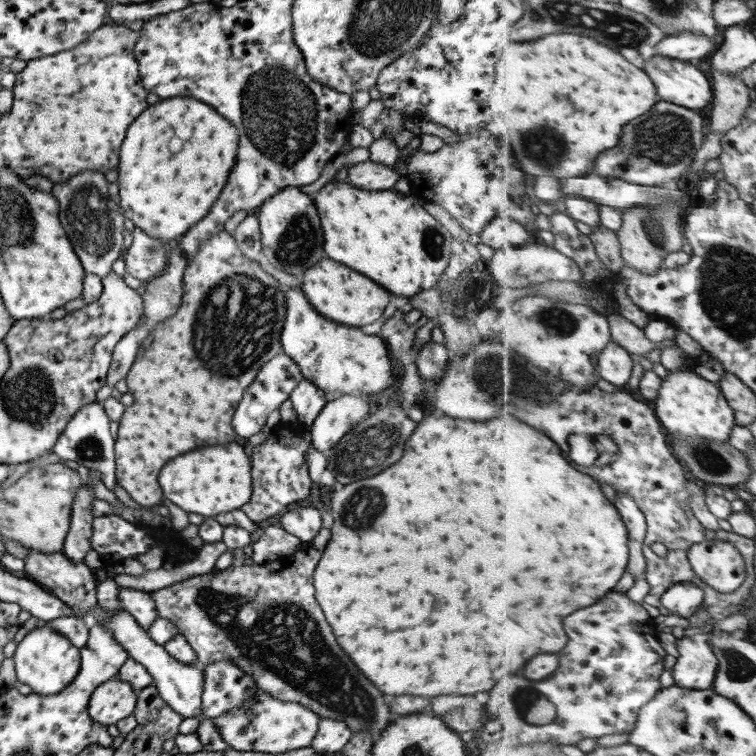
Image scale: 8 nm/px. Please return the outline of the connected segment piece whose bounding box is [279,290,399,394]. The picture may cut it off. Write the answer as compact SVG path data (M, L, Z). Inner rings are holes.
M289 290L287 314L279 339L281 352L299 367L302 378L312 382L323 392L339 391L345 394L378 393L398 382L393 360L381 336L363 334L357 328L339 326L321 318L303 298L301 290Z

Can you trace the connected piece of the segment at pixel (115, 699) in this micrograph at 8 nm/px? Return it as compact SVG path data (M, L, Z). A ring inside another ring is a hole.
M117 678L102 682L90 694L87 714L106 728L132 714L137 691Z

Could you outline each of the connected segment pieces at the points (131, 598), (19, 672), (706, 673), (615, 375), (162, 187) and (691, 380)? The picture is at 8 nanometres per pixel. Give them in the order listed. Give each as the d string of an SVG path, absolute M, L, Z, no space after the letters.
M117 587L117 601L119 601L121 609L127 612L141 630L147 634L147 628L151 628L151 624L159 618L157 609L153 608L151 594L134 588Z
M39 622L33 630L29 630L23 636L21 642L16 644L12 660L16 682L27 684L33 693L43 696L57 694L64 689L73 677L76 677L80 666L78 648L44 622Z
M711 633L695 634L689 638L678 635L677 649L680 653L672 676L677 686L691 690L709 690L719 669L719 660L713 652Z
M612 340L600 356L600 375L615 386L625 386L633 374L633 356Z
M174 96L166 99L160 99L153 106L149 106L147 110L141 112L141 116L127 128L127 134L121 142L121 148L119 148L119 164L117 164L117 184L119 184L119 208L123 216L127 217L135 227L144 230L150 237L168 242L169 240L178 239L183 236L184 232L187 232L195 222L199 222L207 210L211 208L211 204L217 200L225 180L227 180L227 174L229 170L233 168L233 162L235 162L235 150L237 150L237 130L225 120L221 118L215 109L209 104L205 104L196 98Z
M683 370L668 372L654 404L662 425L671 434L682 439L705 439L729 446L731 430L736 425L736 414L720 387L699 373Z

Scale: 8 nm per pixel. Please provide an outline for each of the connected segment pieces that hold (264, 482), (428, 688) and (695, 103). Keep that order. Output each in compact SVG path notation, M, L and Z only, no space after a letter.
M279 422L274 431L267 434L266 439L253 446L251 451L251 498L245 506L239 510L254 524L263 522L271 516L283 514L287 506L307 498L312 487L312 481L308 477L308 462L306 452L310 449L310 440L304 437L301 426L296 423Z
M425 416L405 442L403 456L369 480L357 480L332 490L329 498L333 524L329 528L329 546L317 561L312 576L314 598L331 626L339 648L353 660L361 674L383 694L399 696L441 696L475 694L489 690L495 680L517 674L535 654L559 652L569 636L563 630L563 618L579 608L593 606L611 592L628 569L629 531L620 510L611 502L599 482L573 468L561 454L561 448L539 430L517 418L493 418L489 422L469 422L453 418Z
M656 54L647 62L645 72L657 82L663 100L696 111L707 108L714 99L714 88L711 88L705 72L689 62Z

